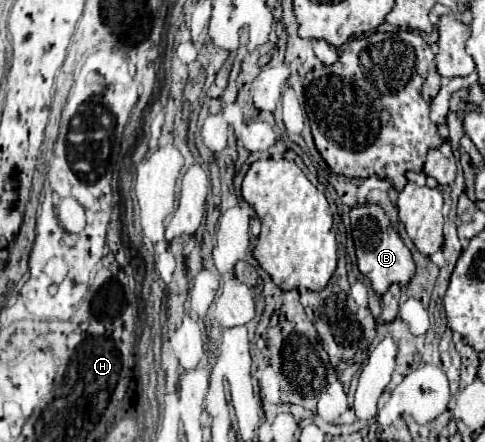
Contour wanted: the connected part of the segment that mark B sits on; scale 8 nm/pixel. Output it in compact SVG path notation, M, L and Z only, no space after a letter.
M365 205L355 207L351 211L351 233L355 243L355 255L357 255L357 267L361 275L365 275L371 281L371 289L377 295L383 295L393 283L405 285L409 279L413 279L413 259L407 245L401 241L399 233L391 227L387 215L379 205Z

